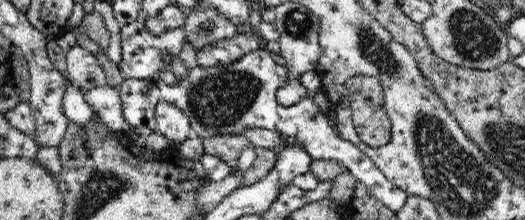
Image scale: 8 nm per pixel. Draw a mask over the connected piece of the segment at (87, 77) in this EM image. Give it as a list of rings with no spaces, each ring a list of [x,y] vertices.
[[[79,44],[70,47],[68,50],[66,52],[67,72],[71,76],[71,80],[76,82],[83,91],[108,85],[103,67],[91,51]]]

